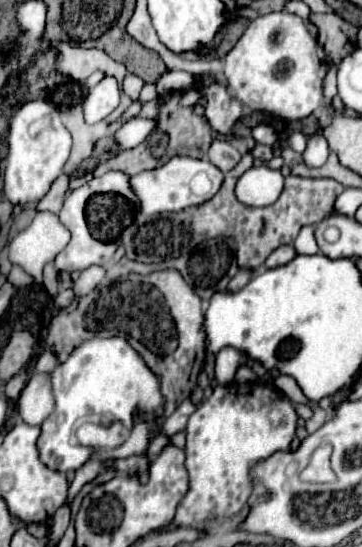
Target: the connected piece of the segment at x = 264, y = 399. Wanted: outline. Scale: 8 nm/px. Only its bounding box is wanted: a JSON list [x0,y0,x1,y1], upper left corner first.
[166,385,296,529]

